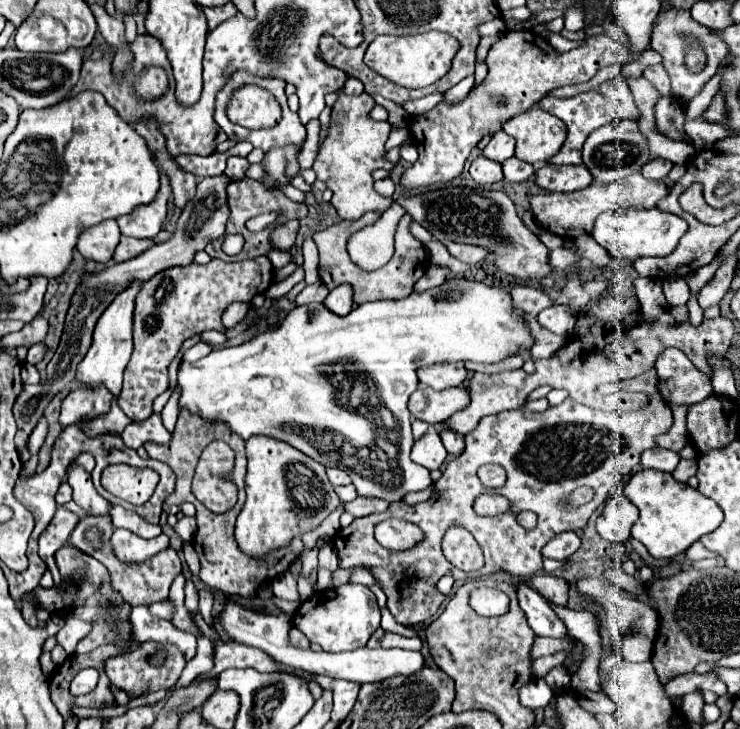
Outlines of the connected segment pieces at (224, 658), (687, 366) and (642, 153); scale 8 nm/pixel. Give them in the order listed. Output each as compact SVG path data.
M197 613L195 621L202 630L202 634L206 638L210 638L214 644L214 652L216 652L214 670L216 672L222 672L222 670L234 668L234 666L236 668L256 668L256 670L280 670L280 664L276 664L262 650L240 646L236 642L224 642L220 638L220 634L206 624L200 613Z
M668 348L656 360L658 392L670 404L696 404L712 394L712 384L706 374L696 370L682 350Z
M618 120L614 124L594 130L588 136L588 140L584 142L582 158L584 158L584 166L590 170L594 180L616 182L628 174L640 172L642 166L650 160L650 152L648 152L646 138L638 130L638 124L634 120Z

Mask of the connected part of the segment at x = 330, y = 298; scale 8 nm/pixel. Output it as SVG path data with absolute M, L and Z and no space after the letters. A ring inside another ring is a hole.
M340 284L334 290L330 290L330 294L326 296L324 304L334 312L334 314L348 314L352 310L352 286L348 284Z

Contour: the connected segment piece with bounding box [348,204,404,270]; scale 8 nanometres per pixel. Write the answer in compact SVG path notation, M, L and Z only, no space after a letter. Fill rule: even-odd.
M392 204L372 226L354 232L348 240L350 258L364 270L382 268L394 254L394 230L404 216L404 208Z

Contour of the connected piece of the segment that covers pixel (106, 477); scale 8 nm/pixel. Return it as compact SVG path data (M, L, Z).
M114 464L106 466L102 472L102 486L112 492L114 496L130 502L130 504L144 504L158 484L158 474L148 468L134 468L128 464Z

